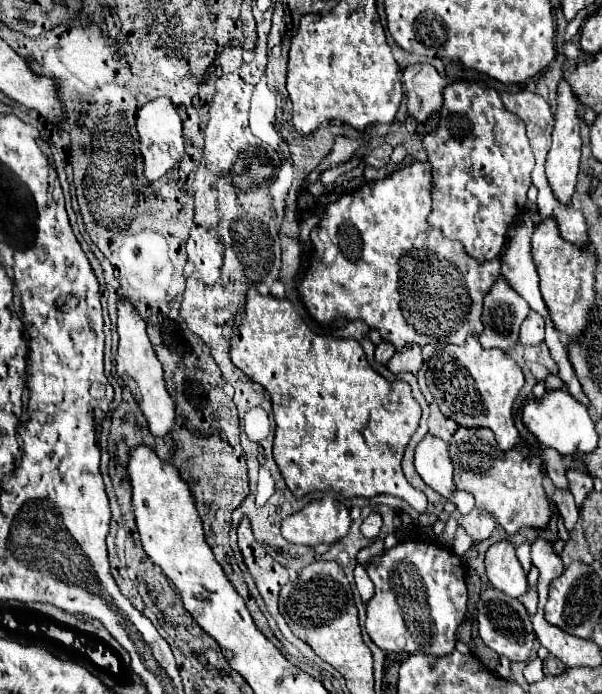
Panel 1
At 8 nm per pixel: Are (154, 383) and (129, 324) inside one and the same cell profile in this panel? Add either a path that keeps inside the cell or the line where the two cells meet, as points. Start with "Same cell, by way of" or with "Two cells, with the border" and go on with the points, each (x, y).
Same cell, by way of (138, 355)

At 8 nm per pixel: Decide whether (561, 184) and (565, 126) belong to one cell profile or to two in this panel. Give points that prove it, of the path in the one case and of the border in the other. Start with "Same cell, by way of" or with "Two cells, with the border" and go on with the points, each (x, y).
Same cell, by way of (564, 155)

